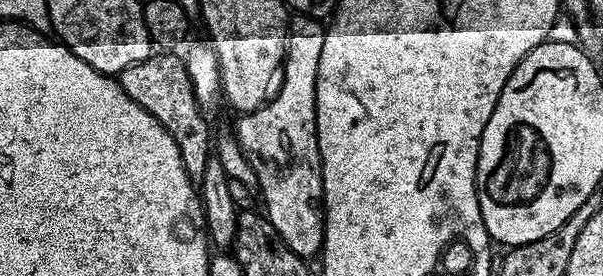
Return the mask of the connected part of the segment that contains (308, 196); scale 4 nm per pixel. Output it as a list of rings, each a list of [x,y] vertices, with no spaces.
[[[299,17],[296,29],[288,38],[288,53],[282,72],[282,87],[271,102],[267,102],[259,110],[239,117],[236,137],[248,164],[258,177],[258,186],[262,190],[260,198],[266,201],[268,217],[282,237],[286,248],[293,250],[302,259],[310,260],[317,255],[322,241],[320,217],[323,215],[320,201],[320,163],[318,160],[318,133],[316,132],[316,72],[320,68],[320,48],[324,26],[313,18]]]

